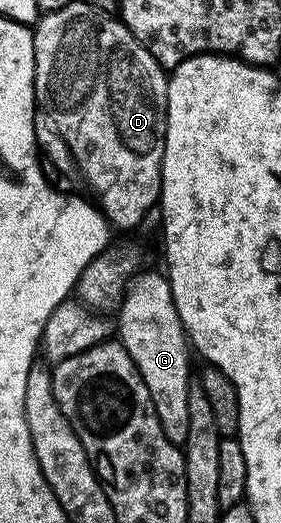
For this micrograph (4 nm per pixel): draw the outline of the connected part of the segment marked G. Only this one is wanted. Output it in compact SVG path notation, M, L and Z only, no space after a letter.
M139 272L126 284L124 301L116 311L116 317L122 323L117 323L116 334L122 346L132 356L144 384L148 384L148 392L152 396L152 404L156 408L156 416L164 428L164 436L168 440L184 444L188 440L188 392L192 385L190 379L190 354L192 347L182 328L182 321L176 312L176 304L172 300L170 279L165 273L146 274Z

